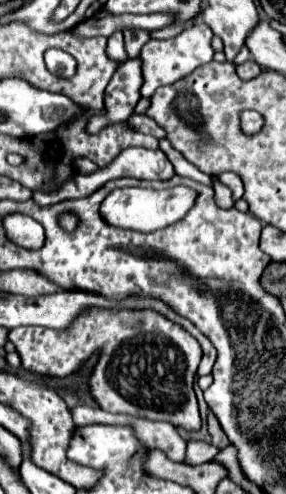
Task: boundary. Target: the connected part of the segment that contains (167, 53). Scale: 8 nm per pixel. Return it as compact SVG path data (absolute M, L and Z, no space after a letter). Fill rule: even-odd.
M196 22L194 26L182 30L178 36L170 40L150 40L146 46L140 50L140 60L142 60L142 74L144 74L144 86L140 90L143 97L139 100L134 108L134 113L145 113L150 105L150 96L154 94L156 88L164 84L172 84L184 76L188 76L192 70L196 70L202 64L208 64L212 60L214 48L212 48L212 30L204 26L204 22ZM162 46L162 48L160 48ZM147 98L147 99L146 99Z

